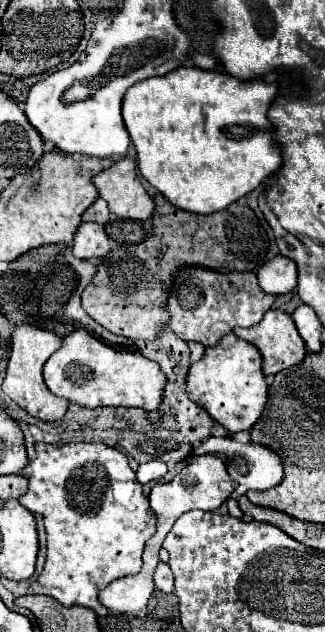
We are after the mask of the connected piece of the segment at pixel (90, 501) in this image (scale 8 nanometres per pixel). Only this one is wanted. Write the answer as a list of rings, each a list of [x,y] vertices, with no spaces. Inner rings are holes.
[[[41,442],[35,448],[37,458],[21,470],[21,474],[29,480],[29,490],[19,498],[19,502],[27,510],[43,516],[47,530],[47,562],[43,574],[31,584],[31,592],[49,594],[65,606],[81,604],[93,608],[99,616],[105,616],[107,610],[99,604],[97,594],[113,580],[137,574],[141,570],[143,546],[155,532],[155,516],[149,508],[147,498],[143,496],[135,472],[129,468],[127,456],[115,448],[91,442],[65,444],[61,448]]]

